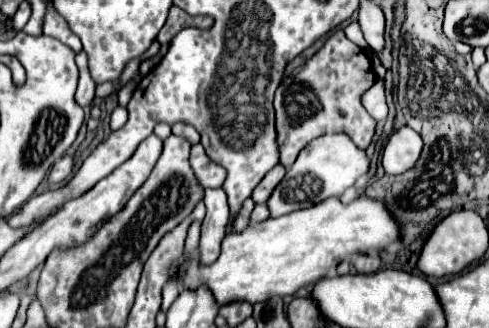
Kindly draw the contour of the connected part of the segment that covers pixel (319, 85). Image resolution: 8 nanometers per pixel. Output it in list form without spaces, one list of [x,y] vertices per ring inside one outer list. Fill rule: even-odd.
[[[341,29],[331,33],[323,47],[305,65],[283,77],[277,87],[275,113],[281,165],[289,169],[301,149],[325,133],[345,133],[357,147],[367,149],[375,133],[375,119],[361,105],[361,95],[373,83],[375,73],[363,49],[351,43]]]

